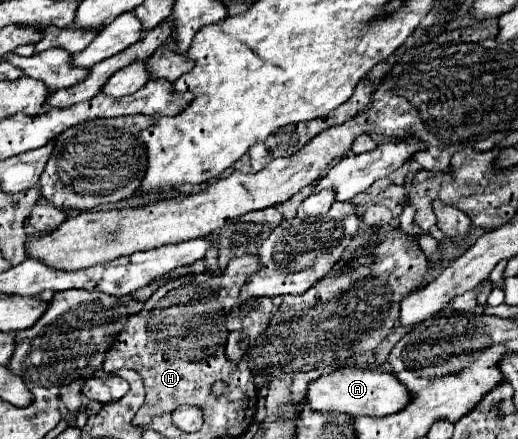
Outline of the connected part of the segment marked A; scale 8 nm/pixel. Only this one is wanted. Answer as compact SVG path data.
M342 366L332 374L320 376L316 382L308 386L306 402L318 412L346 412L350 416L390 416L408 406L410 390L388 372L378 368L348 368Z

